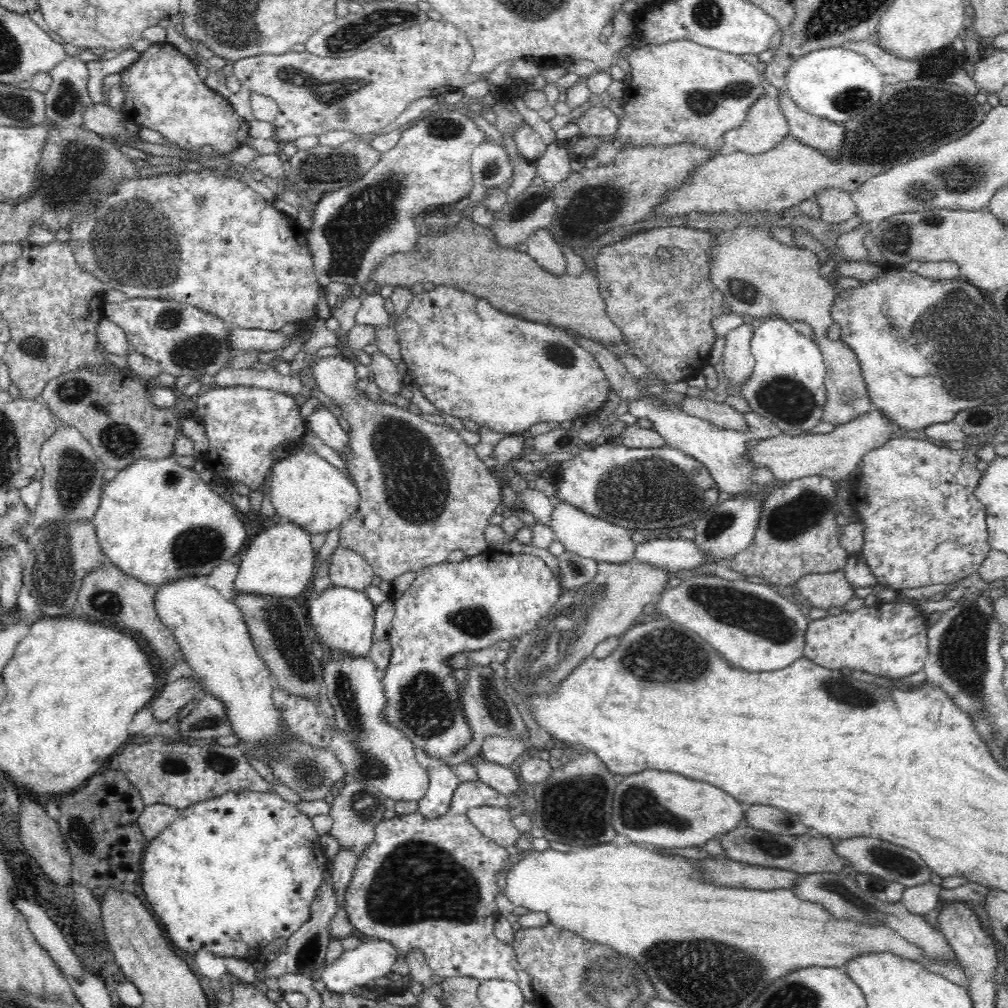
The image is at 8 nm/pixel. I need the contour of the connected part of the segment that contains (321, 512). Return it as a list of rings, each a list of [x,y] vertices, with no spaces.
[[[292,450],[271,468],[270,495],[276,513],[310,534],[328,534],[353,518],[361,500],[353,480],[317,454]]]

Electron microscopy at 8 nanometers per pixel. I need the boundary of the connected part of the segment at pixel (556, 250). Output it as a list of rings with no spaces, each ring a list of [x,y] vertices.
[[[547,227],[538,228],[525,243],[526,253],[534,258],[547,273],[554,276],[566,274],[566,258],[560,246],[550,238]]]

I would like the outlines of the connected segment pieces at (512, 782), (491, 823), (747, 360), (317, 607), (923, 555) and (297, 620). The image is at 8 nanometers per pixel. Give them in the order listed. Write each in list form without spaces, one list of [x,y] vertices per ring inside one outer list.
[[[481,756],[472,759],[472,766],[477,771],[480,782],[485,782],[504,796],[510,796],[520,791],[520,782],[516,774],[506,766],[484,761]]]
[[[476,806],[468,810],[467,817],[483,834],[496,844],[508,848],[521,836],[520,830],[514,827],[508,808],[500,806]]]
[[[743,322],[725,336],[725,348],[720,363],[725,378],[733,384],[730,392],[736,391],[740,384],[744,384],[752,376],[755,358],[751,353],[750,342],[753,334],[752,325]]]
[[[330,586],[328,590],[324,590],[319,595],[310,600],[309,616],[312,626],[318,635],[319,642],[324,648],[324,651],[331,652],[331,654],[347,654],[347,656],[369,656],[373,644],[373,632],[375,626],[375,608],[372,605],[367,594],[362,590],[352,590],[347,586]]]
[[[894,438],[890,439],[884,446],[870,450],[868,454],[864,454],[859,464],[861,468],[861,477],[853,481],[851,487],[856,495],[856,502],[862,503],[862,508],[858,512],[858,521],[864,524],[865,530],[863,534],[864,547],[860,556],[866,562],[866,565],[872,570],[874,576],[878,579],[879,584],[885,584],[894,588],[899,592],[902,588],[920,588],[920,586],[930,586],[930,584],[948,584],[959,581],[974,572],[978,572],[980,565],[991,552],[988,545],[988,524],[987,513],[975,496],[975,488],[980,481],[982,472],[976,469],[978,458],[974,451],[970,449],[954,450],[945,446],[937,446],[932,442],[924,439],[914,438]]]
[[[235,592],[232,600],[240,607],[244,621],[252,637],[256,653],[266,663],[276,686],[289,695],[300,698],[318,700],[324,695],[323,662],[312,655],[312,638],[308,630],[308,622],[300,604],[292,598],[276,596],[260,596],[259,594],[242,594]]]

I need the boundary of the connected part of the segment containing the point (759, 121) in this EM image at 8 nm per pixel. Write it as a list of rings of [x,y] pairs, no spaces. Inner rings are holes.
[[[764,94],[750,106],[746,120],[724,134],[722,153],[763,154],[775,148],[788,134],[789,124],[778,98]]]

